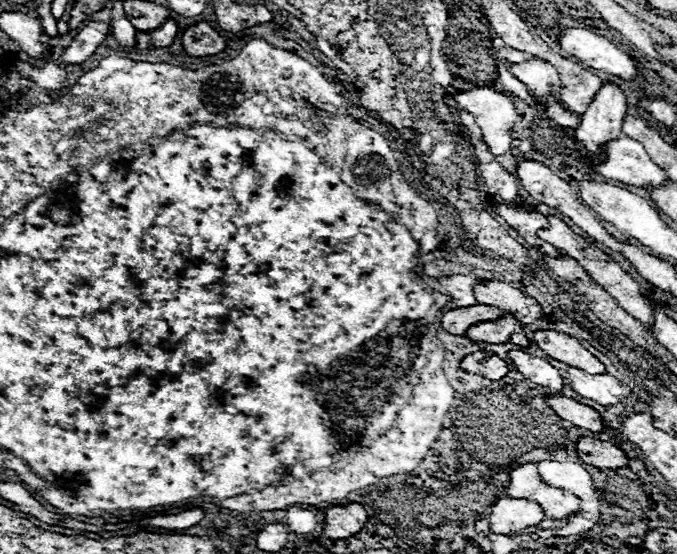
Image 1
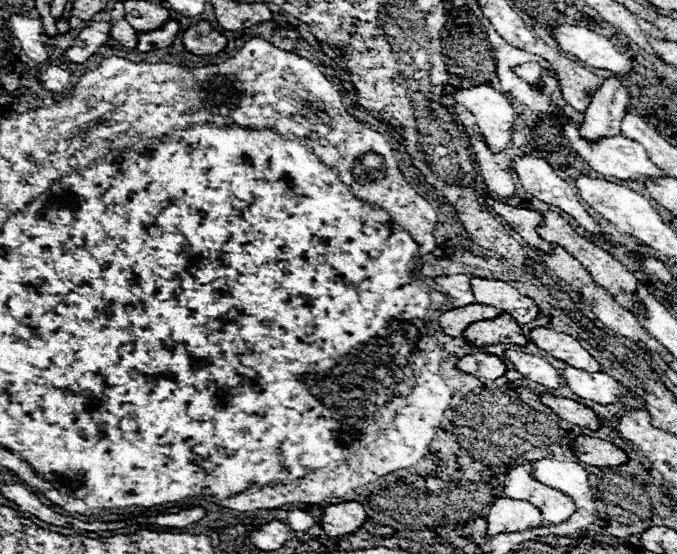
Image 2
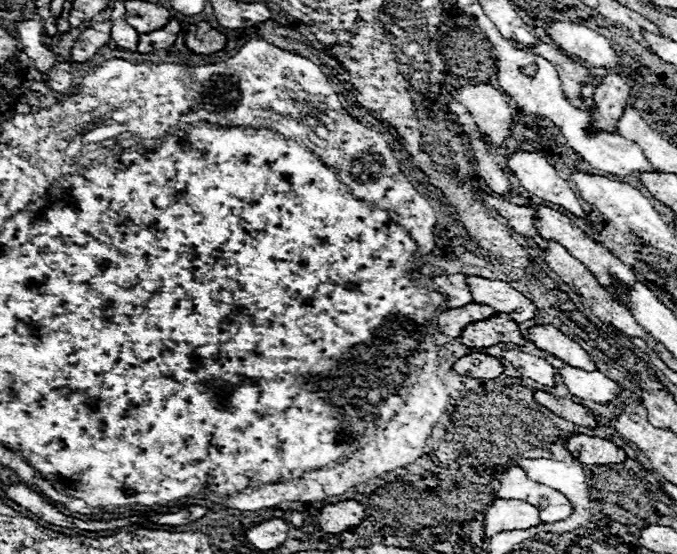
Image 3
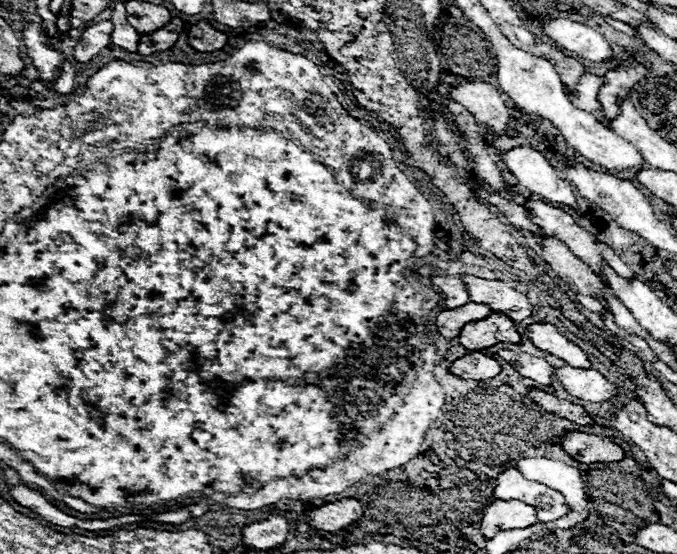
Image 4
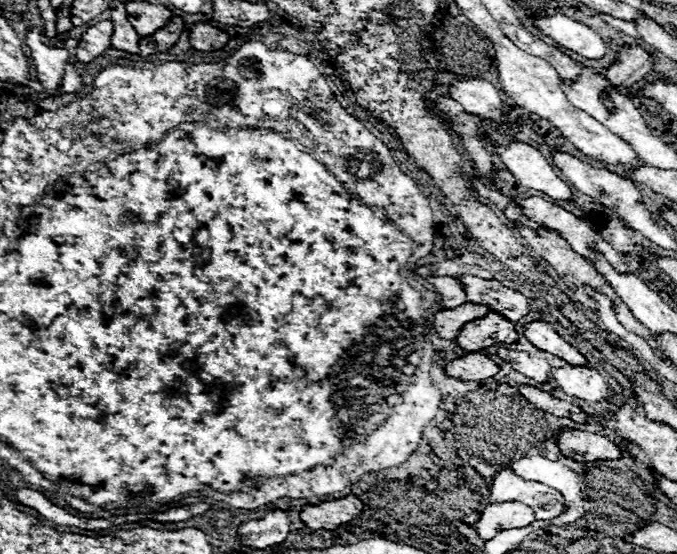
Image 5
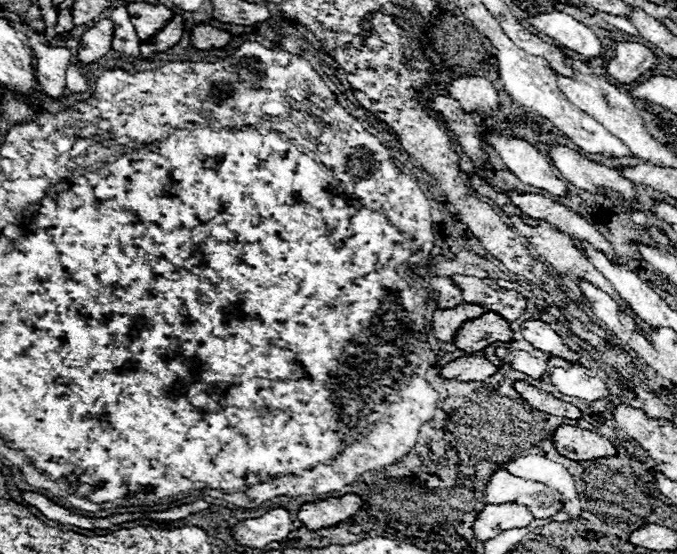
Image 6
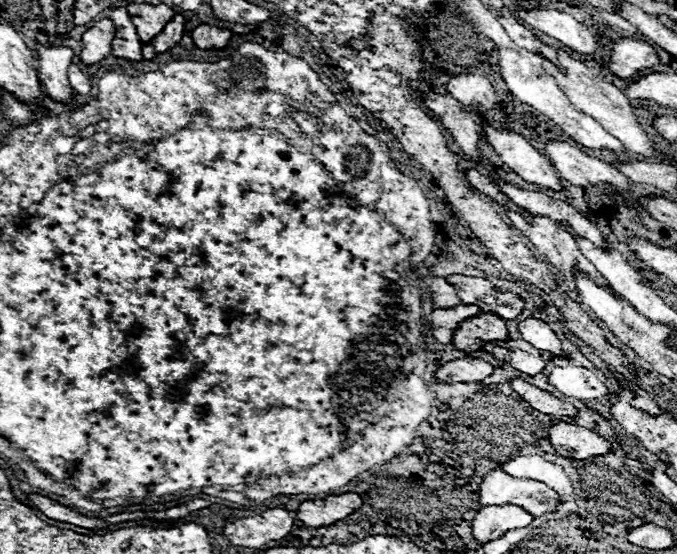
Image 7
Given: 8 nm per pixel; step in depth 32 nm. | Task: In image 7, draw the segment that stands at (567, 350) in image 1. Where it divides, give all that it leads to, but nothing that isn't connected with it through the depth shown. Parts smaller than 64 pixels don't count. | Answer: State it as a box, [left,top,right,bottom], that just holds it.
[518,316,564,356]

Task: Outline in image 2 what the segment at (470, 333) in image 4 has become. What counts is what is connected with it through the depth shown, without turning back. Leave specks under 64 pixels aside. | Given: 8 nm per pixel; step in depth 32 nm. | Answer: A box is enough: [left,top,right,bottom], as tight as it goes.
[464,316,528,346]

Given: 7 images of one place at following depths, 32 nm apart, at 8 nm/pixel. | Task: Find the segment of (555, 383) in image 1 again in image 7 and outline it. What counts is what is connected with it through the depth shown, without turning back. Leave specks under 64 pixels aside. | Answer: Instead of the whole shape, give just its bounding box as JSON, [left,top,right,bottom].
[492,346,546,376]

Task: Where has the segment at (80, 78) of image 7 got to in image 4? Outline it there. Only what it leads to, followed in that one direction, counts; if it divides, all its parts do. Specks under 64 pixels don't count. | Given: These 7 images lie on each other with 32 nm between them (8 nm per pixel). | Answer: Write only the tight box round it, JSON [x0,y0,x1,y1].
[54,72,80,94]

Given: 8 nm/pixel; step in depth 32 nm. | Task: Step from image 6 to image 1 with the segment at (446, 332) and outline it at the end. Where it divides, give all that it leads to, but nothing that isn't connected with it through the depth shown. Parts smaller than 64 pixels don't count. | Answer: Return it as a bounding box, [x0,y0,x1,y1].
[440,304,504,336]

